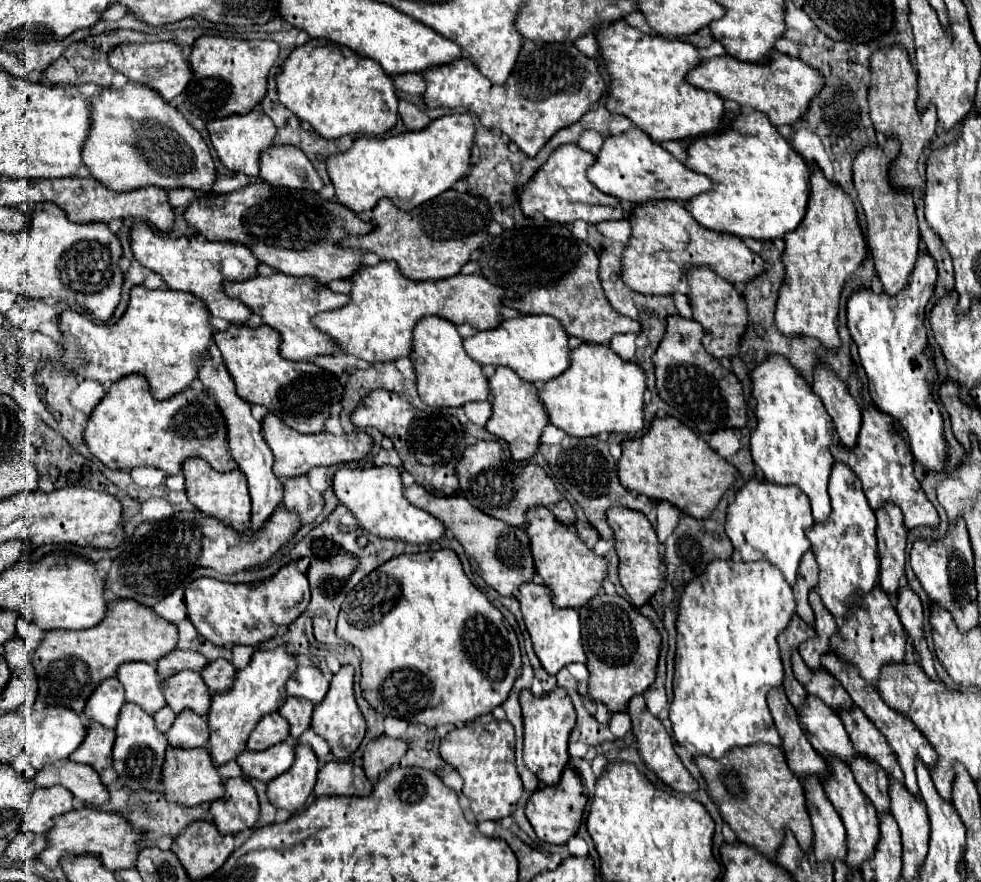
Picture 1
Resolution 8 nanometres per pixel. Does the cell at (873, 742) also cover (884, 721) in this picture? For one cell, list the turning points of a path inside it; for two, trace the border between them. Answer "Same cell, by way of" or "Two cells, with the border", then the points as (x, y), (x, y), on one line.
Two cells, with the border (860, 709), (872, 721), (873, 727), (876, 727), (877, 731), (880, 731), (881, 735), (888, 739), (889, 747), (892, 747), (897, 757)

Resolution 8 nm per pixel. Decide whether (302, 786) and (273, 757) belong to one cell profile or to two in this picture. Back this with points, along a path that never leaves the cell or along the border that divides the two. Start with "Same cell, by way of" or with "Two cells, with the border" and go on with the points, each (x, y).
Two cells, with the border (267, 783), (275, 780), (280, 774), (284, 774), (284, 772), (287, 772), (292, 767), (295, 752), (294, 743)

